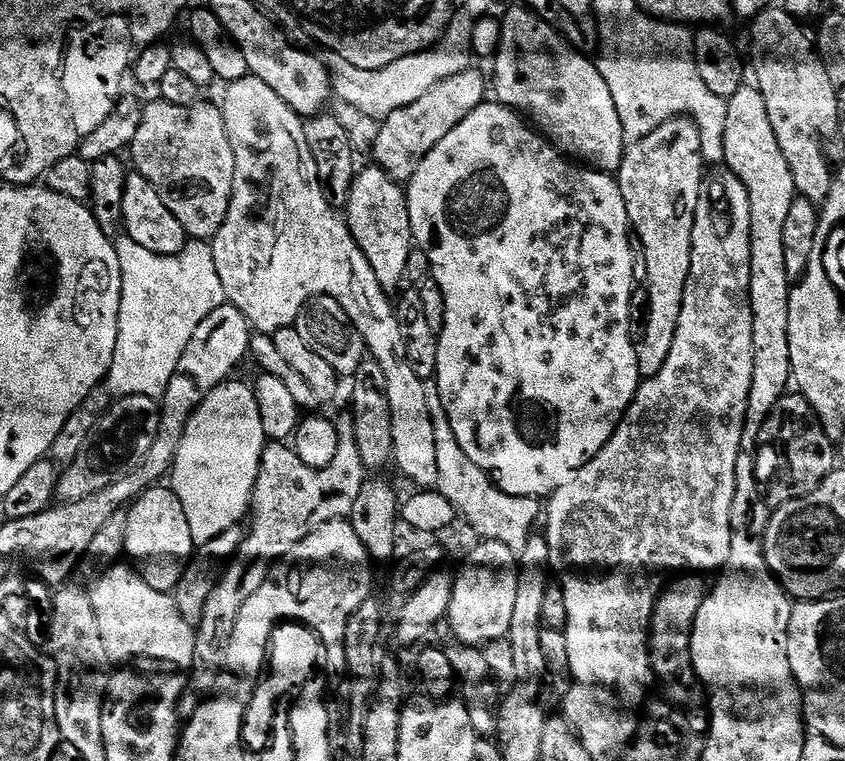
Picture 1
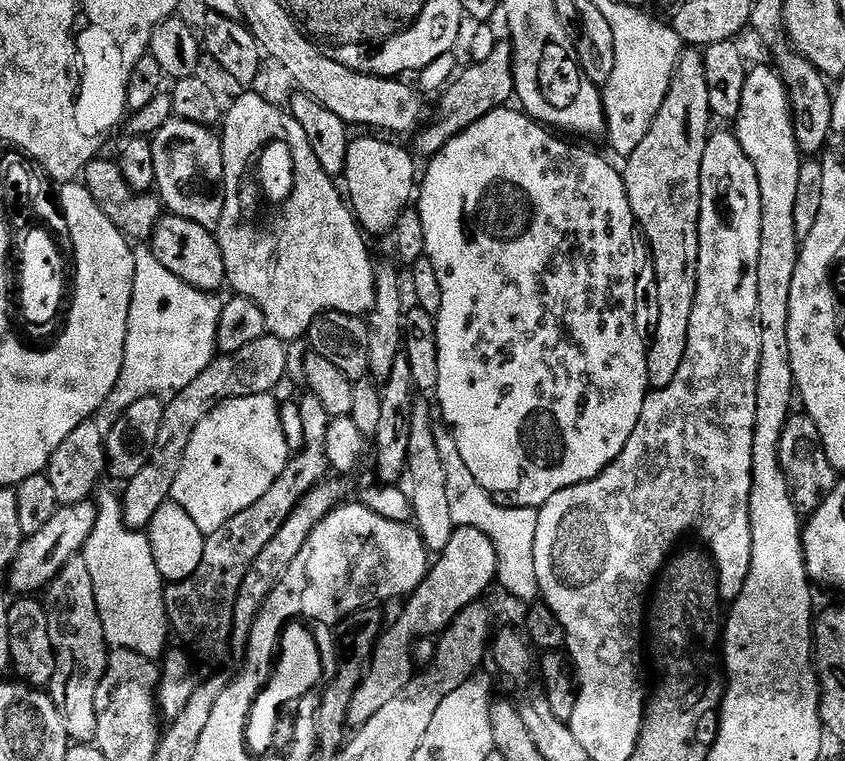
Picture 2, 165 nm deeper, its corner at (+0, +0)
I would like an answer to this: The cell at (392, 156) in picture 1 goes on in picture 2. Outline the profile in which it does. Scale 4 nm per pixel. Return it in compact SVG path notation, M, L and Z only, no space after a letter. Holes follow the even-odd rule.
M498 42L491 52L490 58L481 64L472 64L464 73L457 75L443 89L444 97L440 100L441 112L437 114L436 121L429 128L419 129L420 137L416 140L415 151L425 152L428 158L441 152L460 132L464 132L474 122L478 122L495 108L505 107L513 99L516 83L512 77L512 45L508 42Z

